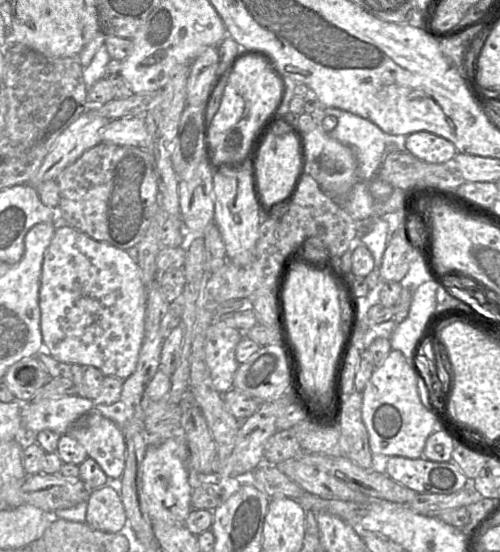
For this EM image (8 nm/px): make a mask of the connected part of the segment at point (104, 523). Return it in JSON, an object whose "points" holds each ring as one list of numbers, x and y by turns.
{"points":[[102,486,91,491,87,499,86,523,104,532,123,532,128,525,120,494,112,487]]}

